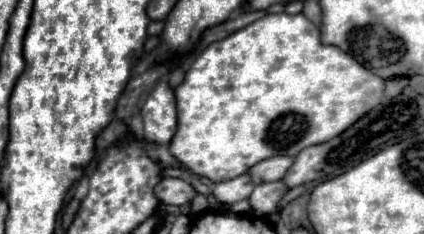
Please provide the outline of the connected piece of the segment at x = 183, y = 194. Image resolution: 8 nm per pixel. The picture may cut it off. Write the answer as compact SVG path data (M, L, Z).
M162 178L156 188L154 194L160 202L164 204L172 204L172 206L182 206L182 204L190 204L196 190L182 178Z

